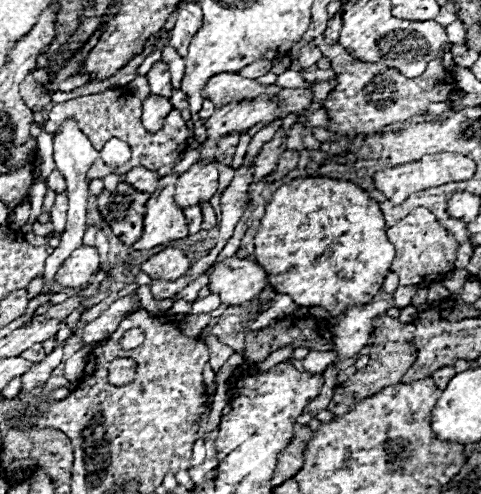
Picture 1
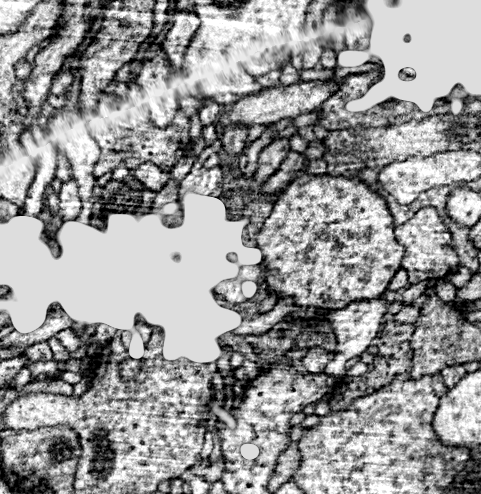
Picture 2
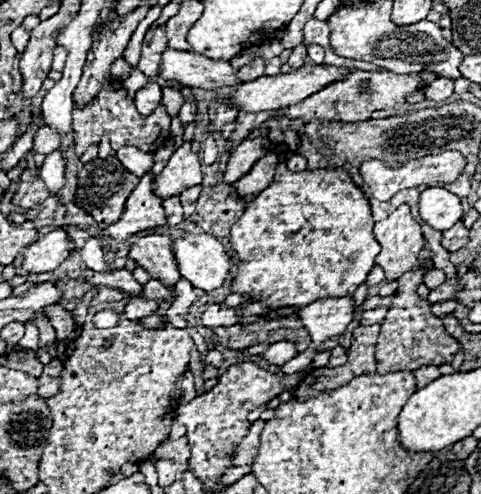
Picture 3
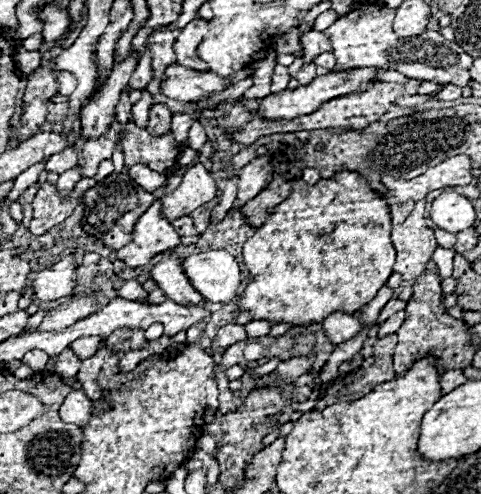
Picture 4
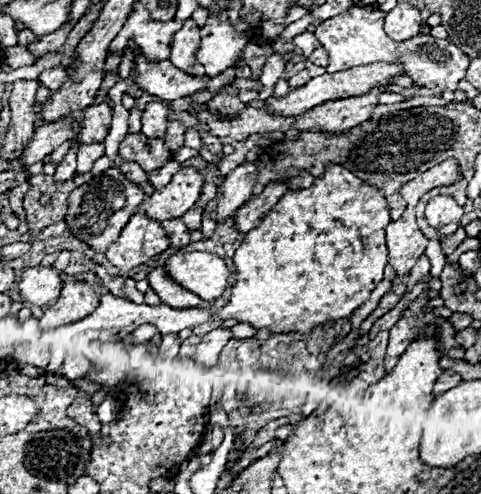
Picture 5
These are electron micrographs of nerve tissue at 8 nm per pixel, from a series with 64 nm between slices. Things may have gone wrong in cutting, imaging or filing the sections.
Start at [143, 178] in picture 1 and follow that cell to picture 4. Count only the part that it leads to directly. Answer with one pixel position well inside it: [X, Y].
[144, 177]

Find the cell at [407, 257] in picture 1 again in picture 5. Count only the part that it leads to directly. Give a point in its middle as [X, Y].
[405, 243]

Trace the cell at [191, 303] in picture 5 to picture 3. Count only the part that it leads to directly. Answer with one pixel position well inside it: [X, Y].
[154, 252]

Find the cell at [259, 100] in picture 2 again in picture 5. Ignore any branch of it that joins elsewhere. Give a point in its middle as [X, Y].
[351, 83]

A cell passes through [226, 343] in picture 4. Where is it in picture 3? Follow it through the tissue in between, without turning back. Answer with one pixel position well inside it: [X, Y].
[217, 316]

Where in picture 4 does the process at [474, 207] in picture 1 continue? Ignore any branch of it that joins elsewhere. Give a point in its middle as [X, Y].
[452, 211]

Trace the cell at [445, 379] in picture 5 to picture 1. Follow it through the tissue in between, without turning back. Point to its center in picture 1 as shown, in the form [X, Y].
[443, 377]

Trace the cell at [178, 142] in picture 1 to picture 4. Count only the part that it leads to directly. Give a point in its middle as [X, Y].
[161, 154]

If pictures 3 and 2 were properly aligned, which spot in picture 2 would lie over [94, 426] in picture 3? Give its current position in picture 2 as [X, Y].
[127, 443]

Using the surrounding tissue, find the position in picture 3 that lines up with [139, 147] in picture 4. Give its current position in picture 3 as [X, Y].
[128, 128]

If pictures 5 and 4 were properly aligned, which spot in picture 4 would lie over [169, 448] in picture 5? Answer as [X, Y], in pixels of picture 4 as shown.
[163, 447]

